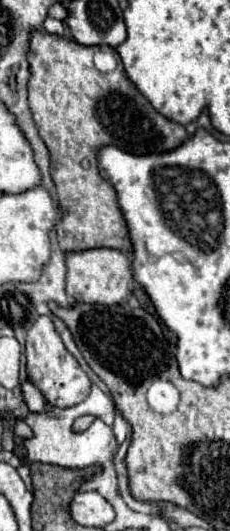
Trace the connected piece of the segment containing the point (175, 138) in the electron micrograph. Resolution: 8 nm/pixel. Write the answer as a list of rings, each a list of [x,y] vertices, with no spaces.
[[[32,30],[30,32],[30,44],[28,44],[28,64],[30,64],[30,80],[28,80],[28,106],[30,106],[30,112],[32,112],[32,118],[34,118],[34,124],[38,128],[38,134],[40,138],[44,140],[48,152],[50,152],[50,174],[52,174],[52,180],[56,184],[56,192],[58,192],[58,202],[60,202],[60,208],[62,208],[62,220],[58,224],[58,244],[64,252],[72,252],[72,250],[84,250],[84,248],[116,248],[116,250],[130,250],[130,242],[128,242],[128,230],[124,228],[124,220],[120,216],[120,208],[116,204],[116,194],[112,192],[112,186],[108,182],[104,182],[98,174],[98,168],[96,168],[96,148],[102,148],[104,144],[116,144],[128,152],[166,152],[168,148],[176,148],[176,144],[180,144],[182,140],[186,140],[186,130],[182,124],[178,122],[172,122],[168,120],[166,116],[162,116],[160,112],[154,110],[154,106],[148,102],[148,98],[138,92],[138,88],[130,82],[130,78],[126,76],[126,70],[122,66],[122,62],[118,62],[118,68],[114,72],[100,72],[94,62],[92,62],[92,54],[94,54],[94,48],[90,46],[82,46],[82,44],[76,44],[74,40],[68,40],[64,36],[58,36],[58,34],[48,34],[44,30]]]

